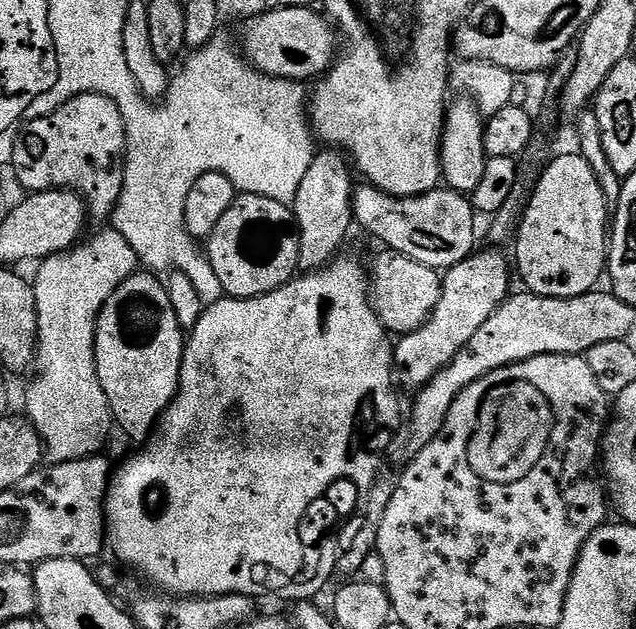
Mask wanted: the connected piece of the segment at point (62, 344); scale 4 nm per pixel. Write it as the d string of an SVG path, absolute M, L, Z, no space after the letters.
M103 227L88 245L76 244L64 253L47 257L38 266L39 274L33 277L35 298L37 299L37 343L35 344L35 378L27 389L27 410L29 418L39 438L43 440L45 457L50 464L59 465L63 461L80 461L82 457L98 454L113 430L113 418L109 399L101 391L101 379L95 370L95 321L104 303L134 273L140 272L137 251L129 247L125 235L113 227Z

